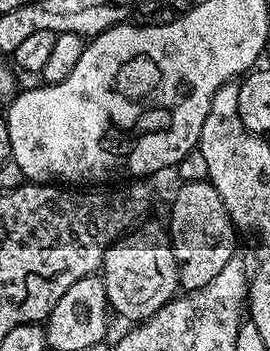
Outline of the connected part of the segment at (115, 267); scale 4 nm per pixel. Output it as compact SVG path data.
M147 222L117 238L104 253L102 277L111 313L121 314L128 324L148 321L154 312L177 297L181 289L180 265L174 260L172 239L167 229L161 223L159 226L156 222Z

